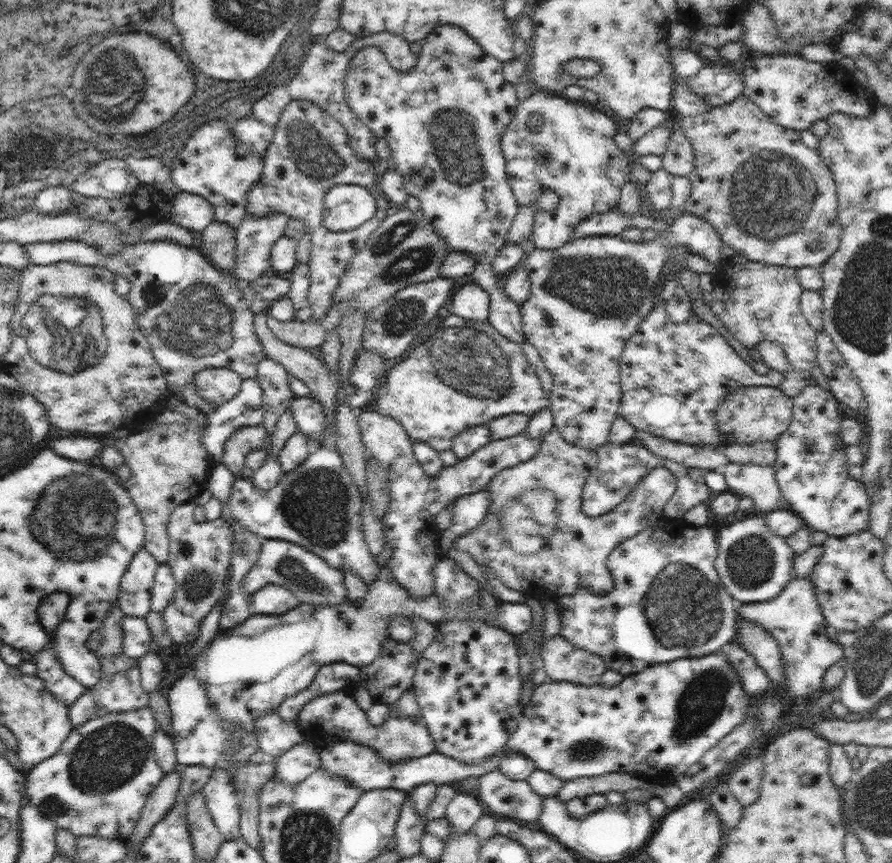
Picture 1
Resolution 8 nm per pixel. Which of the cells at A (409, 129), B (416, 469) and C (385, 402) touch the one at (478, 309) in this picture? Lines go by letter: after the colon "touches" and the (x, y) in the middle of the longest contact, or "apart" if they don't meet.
A: touches (488, 296)
B: apart
C: touches (469, 319)

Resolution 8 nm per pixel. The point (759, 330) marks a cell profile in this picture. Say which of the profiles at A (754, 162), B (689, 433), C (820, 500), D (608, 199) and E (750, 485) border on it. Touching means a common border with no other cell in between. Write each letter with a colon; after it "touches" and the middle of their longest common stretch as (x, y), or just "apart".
A: touches (765, 262)
B: touches (781, 379)
C: touches (803, 387)
D: apart
E: apart

